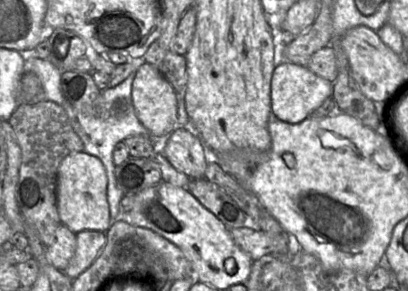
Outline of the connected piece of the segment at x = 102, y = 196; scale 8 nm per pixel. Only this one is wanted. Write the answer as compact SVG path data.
M85 152L70 153L57 172L57 209L61 223L77 234L85 230L106 232L113 224L107 200L107 175L99 158Z

